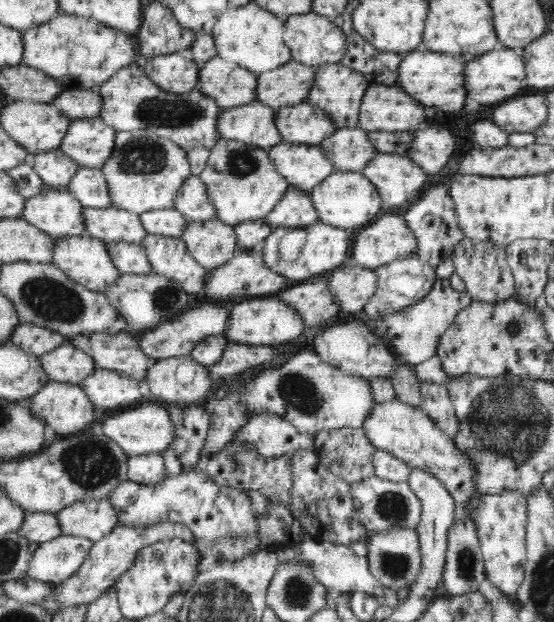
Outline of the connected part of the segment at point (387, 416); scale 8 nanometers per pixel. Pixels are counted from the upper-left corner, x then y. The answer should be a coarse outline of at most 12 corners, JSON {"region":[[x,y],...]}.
{"region":[[377,404],[364,432],[430,470],[467,519],[474,464],[422,410]]}

